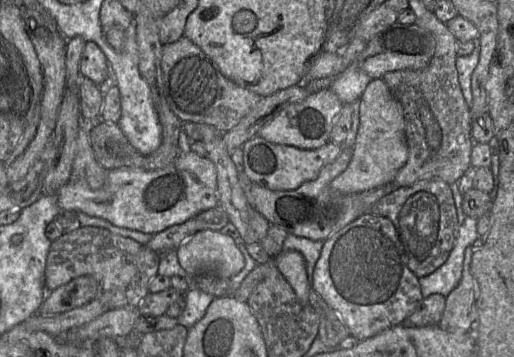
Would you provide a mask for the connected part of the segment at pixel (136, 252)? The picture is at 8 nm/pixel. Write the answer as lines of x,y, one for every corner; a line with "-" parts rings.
80,227
52,241
45,270
47,293
72,279
90,275
100,284
97,296
111,309
138,307
149,291
149,282
158,273
161,253
129,237
99,227

